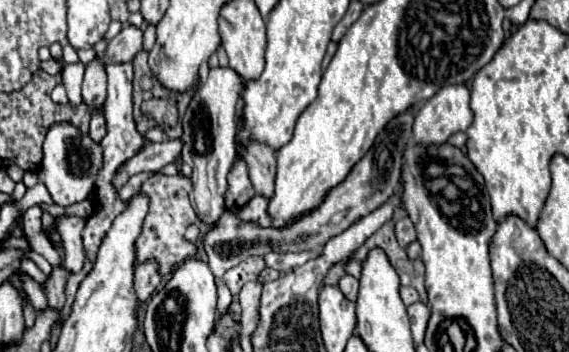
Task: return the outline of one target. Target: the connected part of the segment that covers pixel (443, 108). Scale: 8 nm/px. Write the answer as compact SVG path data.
M449 85L421 105L415 115L413 141L417 145L443 145L459 131L471 125L469 89L465 85Z

